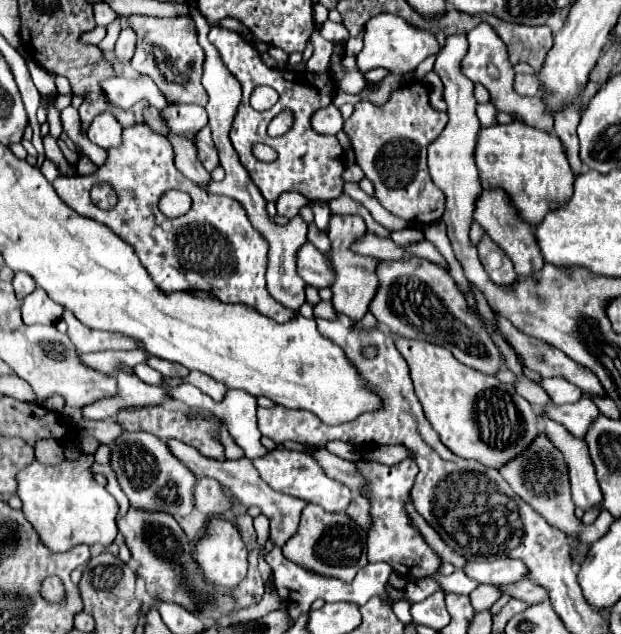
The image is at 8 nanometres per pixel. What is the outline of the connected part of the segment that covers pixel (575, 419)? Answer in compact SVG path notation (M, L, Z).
M582 397L578 403L572 405L554 405L552 411L548 411L556 423L568 427L568 431L576 437L584 437L588 427L600 417L600 409L594 405L590 397Z

